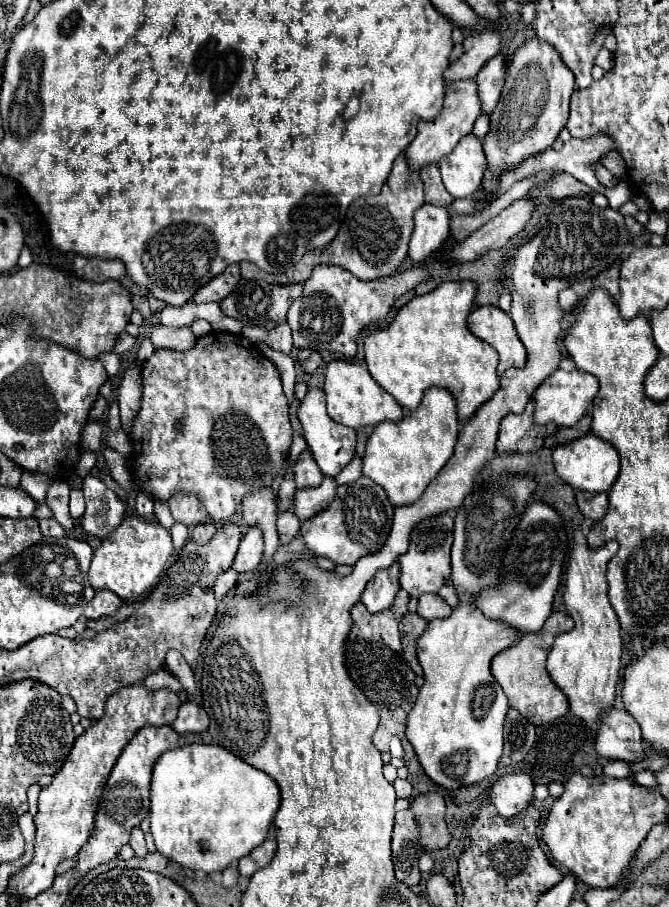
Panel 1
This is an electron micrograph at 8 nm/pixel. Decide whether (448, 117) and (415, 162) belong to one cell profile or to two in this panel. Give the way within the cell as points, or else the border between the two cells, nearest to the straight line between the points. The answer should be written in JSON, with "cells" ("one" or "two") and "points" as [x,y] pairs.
{"cells":"one","points":[[433,139]]}

